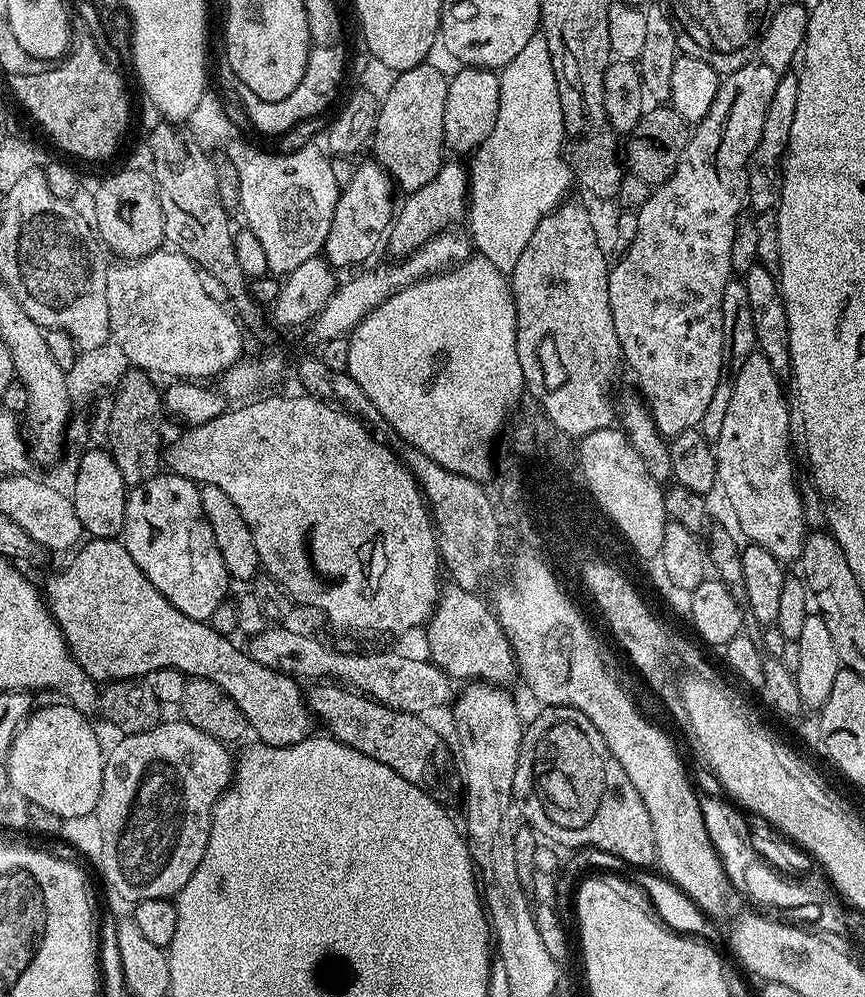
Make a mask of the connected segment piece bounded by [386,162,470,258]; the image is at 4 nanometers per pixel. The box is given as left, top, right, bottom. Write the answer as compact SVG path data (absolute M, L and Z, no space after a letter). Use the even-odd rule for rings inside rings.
M446 162L438 170L438 174L434 174L434 178L430 178L430 182L426 182L426 186L422 186L417 192L411 192L407 195L404 205L399 205L398 211L395 213L394 219L386 233L386 248L393 252L393 257L403 258L410 252L415 252L417 248L421 248L431 236L435 236L437 232L443 232L449 226L456 224L465 219L466 201L470 196L470 176L460 164L452 164Z

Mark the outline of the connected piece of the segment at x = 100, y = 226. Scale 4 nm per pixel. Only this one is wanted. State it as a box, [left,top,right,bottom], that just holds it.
[94,168,165,260]

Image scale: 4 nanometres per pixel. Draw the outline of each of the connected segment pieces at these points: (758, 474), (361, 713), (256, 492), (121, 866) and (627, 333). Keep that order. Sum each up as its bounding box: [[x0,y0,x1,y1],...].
[[714,350,806,562],[306,682,448,784],[166,396,442,632],[95,718,234,906],[608,4,809,438]]

